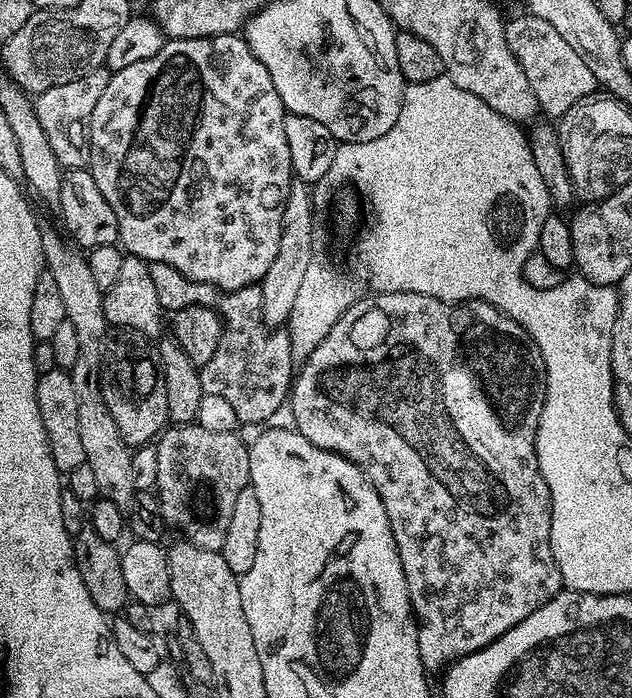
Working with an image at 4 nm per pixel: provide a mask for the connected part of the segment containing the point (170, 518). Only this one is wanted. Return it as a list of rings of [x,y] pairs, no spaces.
[[[193,422],[165,427],[154,447],[158,458],[154,495],[160,501],[165,525],[169,529],[177,528],[180,531],[179,535],[194,546],[219,552],[222,542],[226,542],[226,529],[230,527],[234,502],[238,499],[238,494],[242,494],[242,490],[250,484],[249,445],[245,444],[236,432],[217,434],[210,430],[202,430],[200,424]]]

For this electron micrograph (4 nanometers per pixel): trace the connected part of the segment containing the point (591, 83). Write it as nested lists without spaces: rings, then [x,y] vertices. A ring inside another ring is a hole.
[[[531,14],[523,15],[505,23],[506,42],[514,58],[518,58],[530,90],[534,90],[534,98],[538,98],[540,112],[553,118],[562,117],[581,100],[591,97],[595,93],[592,91],[597,91],[596,79],[590,66],[582,62],[582,54],[572,49],[550,22],[542,22],[542,18]]]

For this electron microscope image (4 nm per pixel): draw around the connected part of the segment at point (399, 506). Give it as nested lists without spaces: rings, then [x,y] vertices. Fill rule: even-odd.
[[[378,292],[365,295],[345,310],[342,318],[338,318],[338,322],[334,322],[330,334],[326,334],[326,338],[322,338],[322,342],[318,342],[318,346],[314,346],[314,350],[299,365],[292,382],[290,403],[294,414],[294,422],[296,423],[295,431],[303,434],[310,442],[314,442],[314,446],[318,446],[322,450],[337,452],[342,458],[357,464],[366,474],[368,481],[374,486],[374,490],[378,490],[378,498],[382,498],[382,506],[386,506],[390,530],[394,534],[394,542],[400,555],[402,570],[406,574],[408,593],[412,603],[412,615],[416,618],[416,629],[418,630],[418,654],[422,658],[425,669],[447,669],[448,665],[455,660],[461,660],[464,656],[469,656],[486,646],[490,646],[495,640],[502,638],[502,634],[506,634],[506,630],[518,626],[518,622],[522,622],[522,618],[530,618],[530,614],[534,614],[534,610],[538,610],[538,606],[548,604],[550,598],[554,598],[564,588],[564,579],[558,570],[558,562],[554,562],[554,550],[550,546],[552,499],[550,498],[550,490],[546,486],[546,478],[542,478],[540,473],[538,458],[536,457],[536,435],[540,425],[542,406],[544,405],[544,377],[542,375],[540,352],[536,349],[536,341],[532,339],[531,334],[521,324],[499,312],[494,305],[486,303],[485,300],[449,302],[438,298],[430,298],[426,294],[414,294],[413,292]]]

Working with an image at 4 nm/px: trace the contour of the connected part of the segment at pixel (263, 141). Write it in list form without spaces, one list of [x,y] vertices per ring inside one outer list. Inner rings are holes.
[[[236,34],[168,40],[162,50],[154,54],[154,58],[146,58],[146,62],[138,62],[134,66],[126,66],[126,70],[112,73],[90,118],[90,171],[94,182],[98,182],[98,190],[102,190],[102,198],[110,202],[110,210],[114,210],[114,218],[118,218],[119,243],[123,251],[139,260],[166,262],[166,266],[174,266],[174,270],[186,278],[194,282],[206,282],[220,292],[237,292],[251,284],[259,284],[278,254],[278,238],[282,238],[282,210],[294,179],[290,146],[286,146],[285,115],[284,100],[278,98],[278,90],[274,90],[270,70],[262,66],[258,58],[254,58],[248,43]]]

